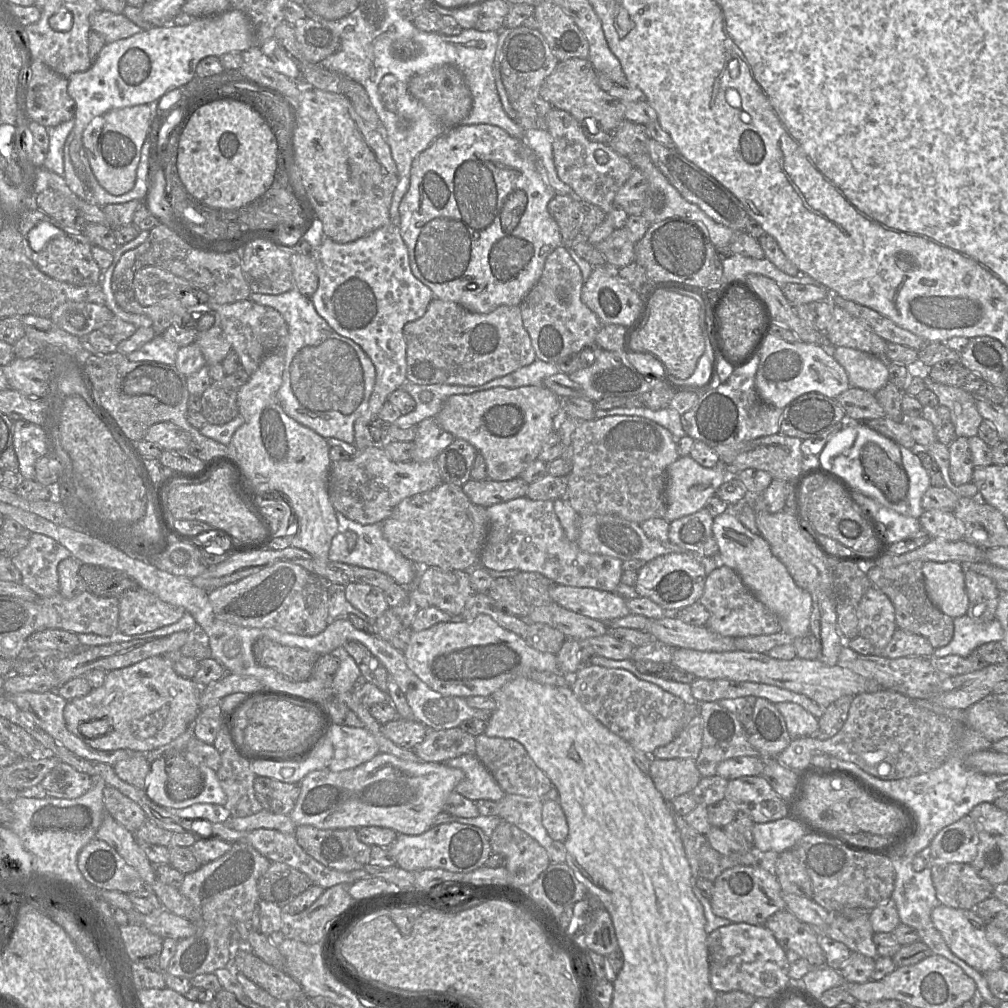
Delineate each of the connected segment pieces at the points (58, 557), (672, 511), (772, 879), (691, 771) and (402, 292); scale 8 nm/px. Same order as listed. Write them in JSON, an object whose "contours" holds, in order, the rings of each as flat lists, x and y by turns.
{"contours":[[[28,533,28,545,11,558,21,574,21,583,31,589,38,597,51,597,59,592,58,564,71,556,70,552,49,536]],[[689,455,679,457,667,468,666,521,670,523,704,509,708,500,715,496,724,481,726,481,726,473,721,468,703,467]],[[736,865,724,870,713,881,713,894,709,903,716,916,732,923,751,925,764,925,771,915,786,908,780,883,773,870,758,865]],[[652,758,650,777,665,801,691,793,701,779,695,760,682,758]],[[392,222,349,243,338,243,326,237,320,246,312,249,311,256,316,263,318,275,318,288,310,298,316,312,337,334,358,344,375,367,375,384,368,407,354,423,354,445,358,452,364,451,376,445,370,436,370,423,378,417,388,396,407,380,403,327,425,314,434,295,429,287,413,275,408,249,400,235,399,227]]]}

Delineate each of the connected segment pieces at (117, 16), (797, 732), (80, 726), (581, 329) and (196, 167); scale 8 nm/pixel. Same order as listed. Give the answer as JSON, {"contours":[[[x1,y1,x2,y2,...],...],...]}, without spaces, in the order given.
{"contours":[[[99,10,90,16,91,30,101,34,106,43,131,37,144,28,137,25,123,13]],[[782,702,774,704,782,715,791,738,815,736,818,719,798,704]],[[153,656,128,667,106,672,103,685,83,697,67,701,63,715,69,732,95,750,128,749,152,755,152,751,167,746,193,725,199,713,201,690,202,687,193,679,176,674,171,657]],[[564,246,555,248,546,258,536,285,520,304,523,325,527,330,536,359,557,364,562,358,584,348,596,347,595,339,602,322,582,301,584,280,579,266]],[[232,99,214,101,198,109,181,134,178,174,187,191,201,203,213,208,236,209,270,187,276,152,275,135,257,111]]]}

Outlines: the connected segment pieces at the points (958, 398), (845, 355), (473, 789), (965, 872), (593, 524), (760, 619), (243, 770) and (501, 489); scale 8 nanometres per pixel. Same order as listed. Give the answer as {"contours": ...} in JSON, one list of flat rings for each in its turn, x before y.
{"contours":[[[923,372,926,387,933,391,940,405,946,406,951,413,951,421,955,426,957,437,973,437,978,435,979,426,983,421,976,407,976,397,963,387,953,387,932,381]],[[830,345,830,353,847,372,851,387,875,394,889,382,884,358,849,347]],[[462,755,446,761,445,764,464,771,465,778,455,788,462,796,474,802,479,800,498,802,506,795,476,755]],[[932,862,929,867,936,897,944,906,974,910,980,902,993,896,994,886,980,877,971,864]],[[613,514,580,516,579,531,579,538,576,543,582,551,618,558,623,562,641,560,647,563,665,554,687,552,682,547,670,542,650,539,640,524]],[[726,565,716,568,708,574,699,602,710,613,710,618,705,626,722,636,739,638,781,632,777,616,769,611,744,585,741,577]],[[222,725,213,745,221,756,221,765,216,774,227,796,224,806,230,815,241,818,261,811,263,807,254,792,254,781,257,776,252,770,251,763,237,754]],[[520,476,509,481,470,479,463,486,463,492,475,504,488,508,527,495,529,484]]]}

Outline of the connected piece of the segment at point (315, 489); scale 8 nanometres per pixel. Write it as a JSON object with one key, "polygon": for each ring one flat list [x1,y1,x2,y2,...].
{"polygon":[[275,351,268,354,259,364,257,370,249,376,246,384,244,384,237,393,237,406,239,414,243,417,243,424,236,430,232,437,232,445,234,446,234,454,231,454,237,463,240,470,240,483,243,492,248,496,254,496,258,494,262,495,282,495,289,503,293,510,293,528,295,529,294,516,297,519,297,533,293,538,290,547,299,548,301,550,309,553,315,560,316,563,327,563,329,561,329,549,332,543,333,537,338,532,338,520,336,517,336,511,330,501,329,497,329,476,330,469,332,466,332,461,329,456,330,446,326,439,317,434,312,429,301,425,290,416,288,416,282,409,278,398,277,392,283,381,283,371,284,371,284,355,283,351]]}

